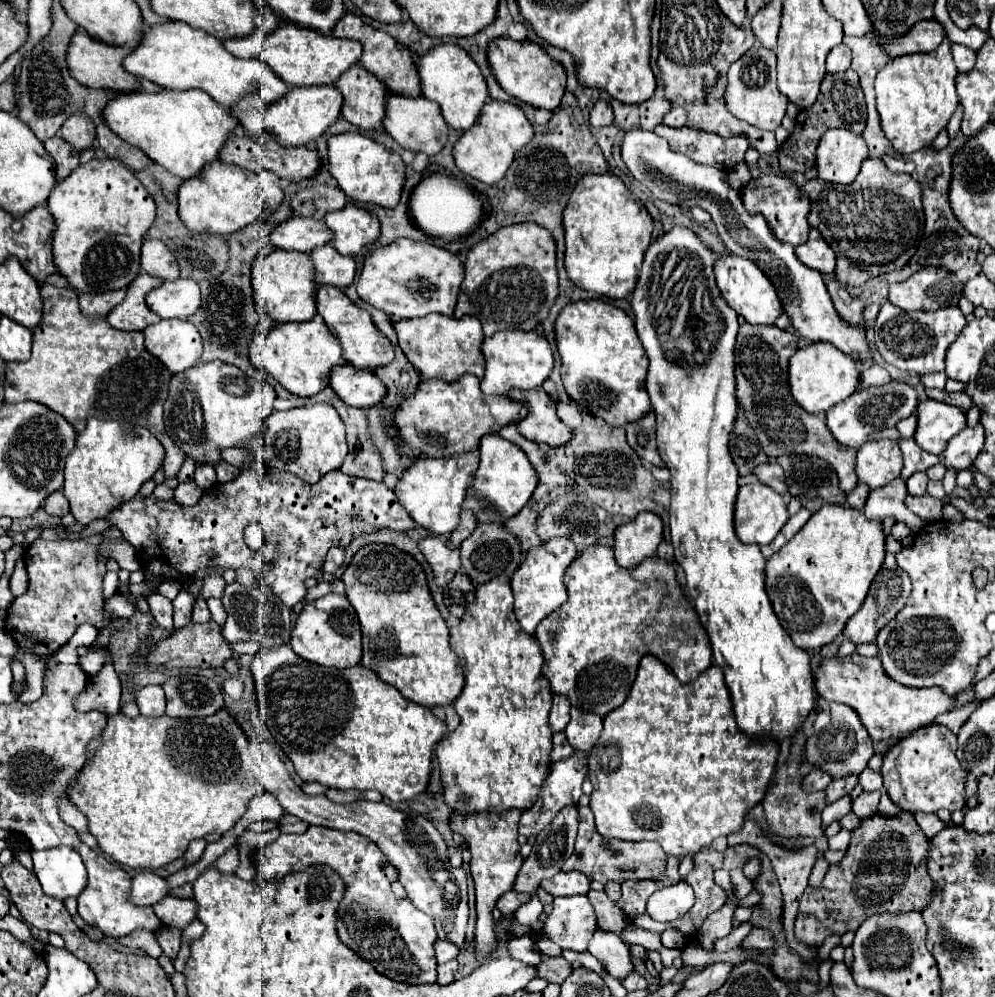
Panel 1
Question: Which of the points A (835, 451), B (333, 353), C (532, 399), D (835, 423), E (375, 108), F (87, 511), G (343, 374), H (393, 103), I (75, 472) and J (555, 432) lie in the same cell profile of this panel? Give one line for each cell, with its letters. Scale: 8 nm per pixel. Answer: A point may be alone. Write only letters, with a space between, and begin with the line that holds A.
A
B
C J
D
E
F I
G
H

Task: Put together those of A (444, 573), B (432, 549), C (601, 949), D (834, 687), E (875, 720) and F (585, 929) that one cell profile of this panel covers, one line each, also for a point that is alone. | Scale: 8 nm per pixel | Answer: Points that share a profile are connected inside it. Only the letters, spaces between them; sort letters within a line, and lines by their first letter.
A B
C
D E
F

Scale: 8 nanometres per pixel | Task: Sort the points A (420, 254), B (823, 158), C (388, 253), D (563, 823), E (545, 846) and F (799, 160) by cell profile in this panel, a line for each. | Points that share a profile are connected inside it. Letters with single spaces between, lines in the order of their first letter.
A C
B
D E
F

